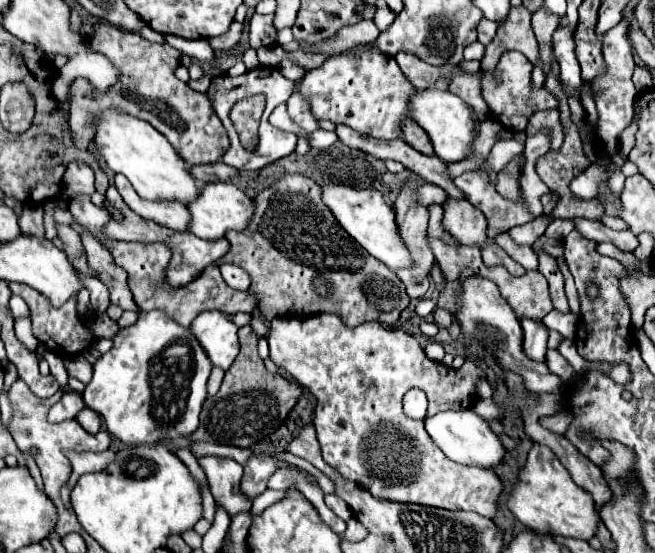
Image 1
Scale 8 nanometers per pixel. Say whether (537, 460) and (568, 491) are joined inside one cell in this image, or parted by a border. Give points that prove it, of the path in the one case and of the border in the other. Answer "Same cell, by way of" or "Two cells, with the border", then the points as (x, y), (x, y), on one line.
Same cell, by way of (546, 477)

